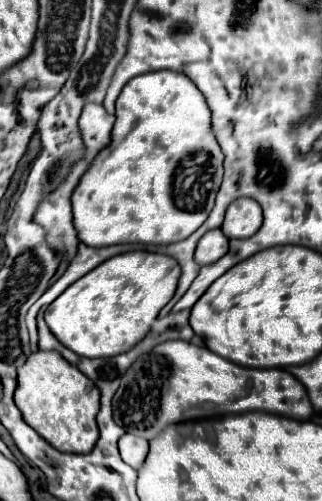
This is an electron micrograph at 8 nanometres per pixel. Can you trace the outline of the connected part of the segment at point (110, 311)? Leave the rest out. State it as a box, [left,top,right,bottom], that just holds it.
[45,250,179,358]

